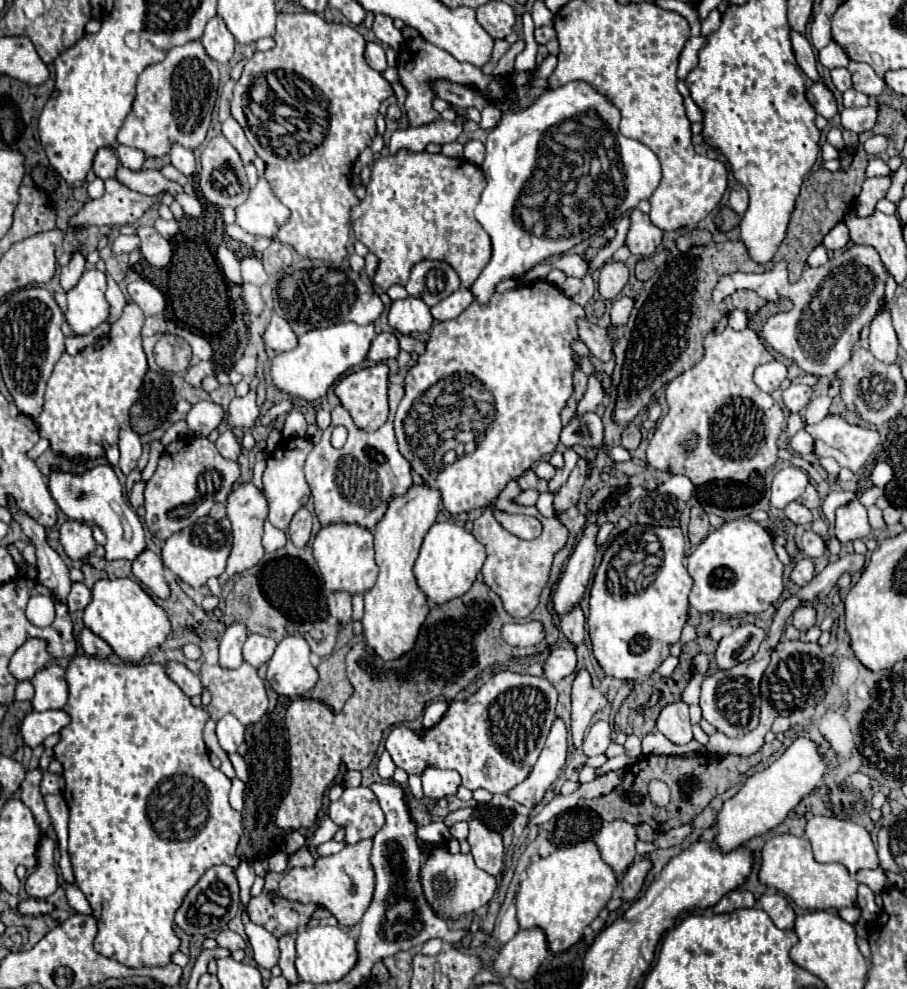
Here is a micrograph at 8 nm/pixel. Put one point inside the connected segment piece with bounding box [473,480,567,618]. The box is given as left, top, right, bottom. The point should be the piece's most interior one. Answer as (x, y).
(516, 570)

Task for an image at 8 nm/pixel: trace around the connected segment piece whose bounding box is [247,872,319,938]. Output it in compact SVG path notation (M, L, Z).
M267 872L263 892L249 902L249 918L269 930L273 936L281 938L285 934L291 934L293 930L307 926L313 912L319 910L317 904L299 904L289 902L277 892L277 884L283 874Z

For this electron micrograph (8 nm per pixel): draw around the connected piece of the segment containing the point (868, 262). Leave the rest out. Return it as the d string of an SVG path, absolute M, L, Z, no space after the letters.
M853 244L843 254L831 258L825 266L805 266L797 282L789 282L785 276L785 264L775 262L765 272L731 272L725 274L713 288L713 300L721 302L737 288L749 288L765 300L791 300L793 308L773 314L763 326L765 342L795 360L805 374L833 376L851 358L853 346L859 342L859 334L865 324L873 320L879 308L879 300L885 292L885 268L873 246Z

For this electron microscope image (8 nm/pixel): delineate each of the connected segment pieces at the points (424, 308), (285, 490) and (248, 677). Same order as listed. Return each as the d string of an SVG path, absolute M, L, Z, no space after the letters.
M409 296L405 300L391 302L389 308L389 326L409 334L409 336L421 336L425 334L433 324L433 316L429 312L429 306L415 296Z
M287 438L287 440L281 440L279 446L267 458L267 466L263 472L263 490L265 490L265 496L269 502L269 522L279 530L289 528L291 516L299 508L303 508L311 496L305 474L303 474L303 464L305 464L305 458L309 456L311 448L313 448L313 444L307 438Z
M247 662L235 670L203 664L201 682L211 692L211 704L209 704L207 712L209 712L211 720L215 720L215 722L219 718L223 718L225 714L233 714L241 724L247 726L247 724L259 722L261 716L267 712L267 694L265 694L263 680L257 676L257 668L253 668Z

